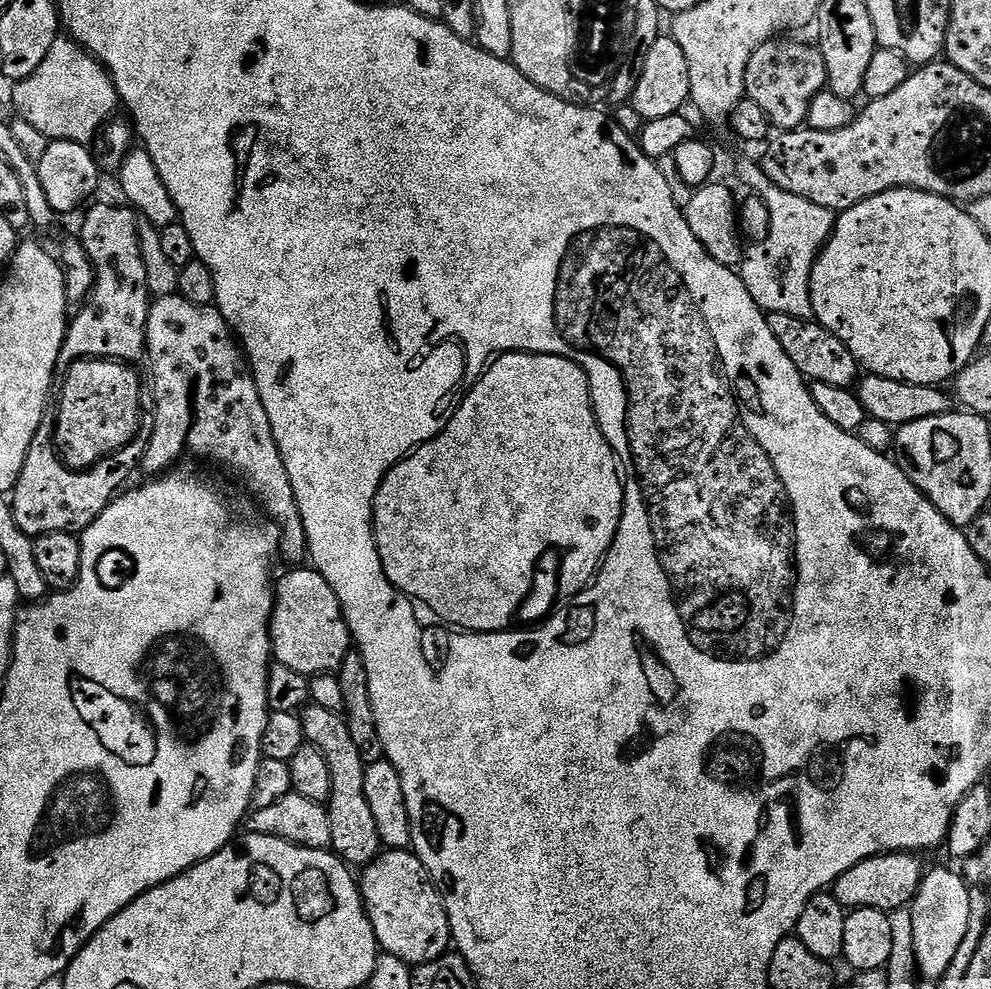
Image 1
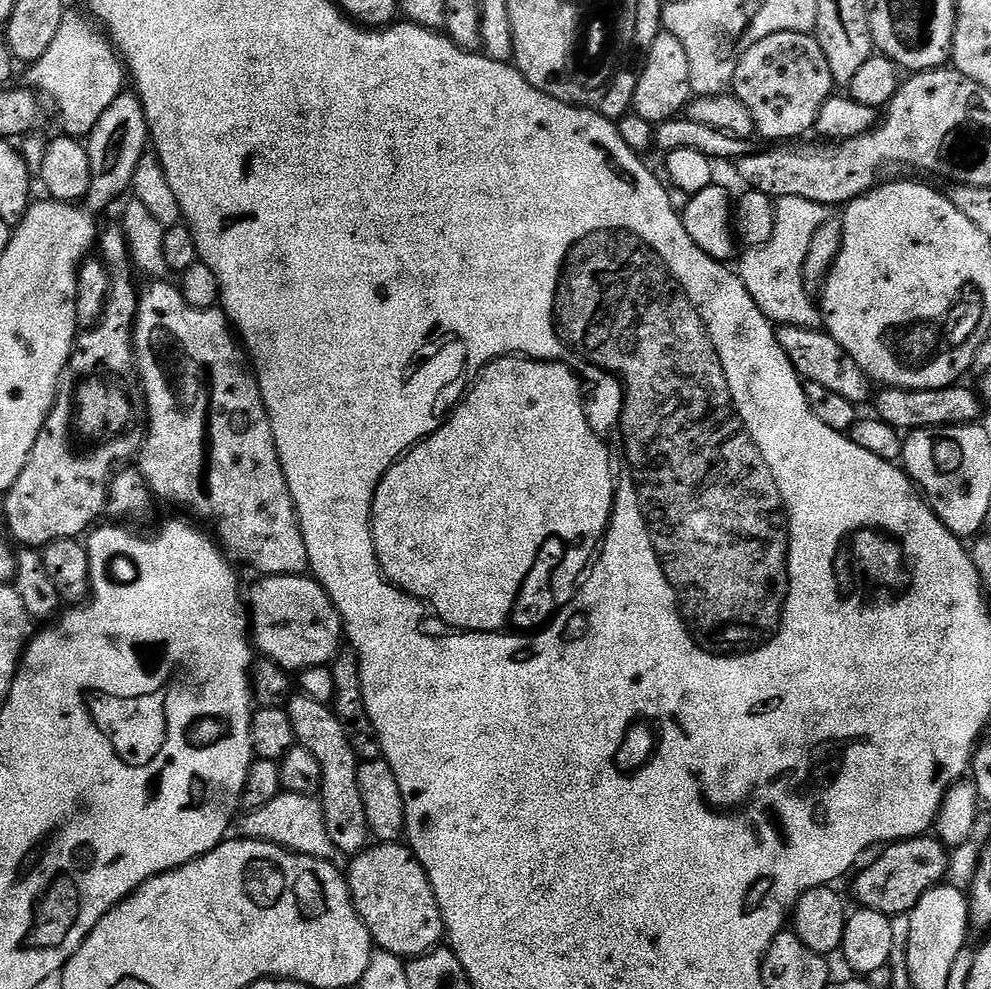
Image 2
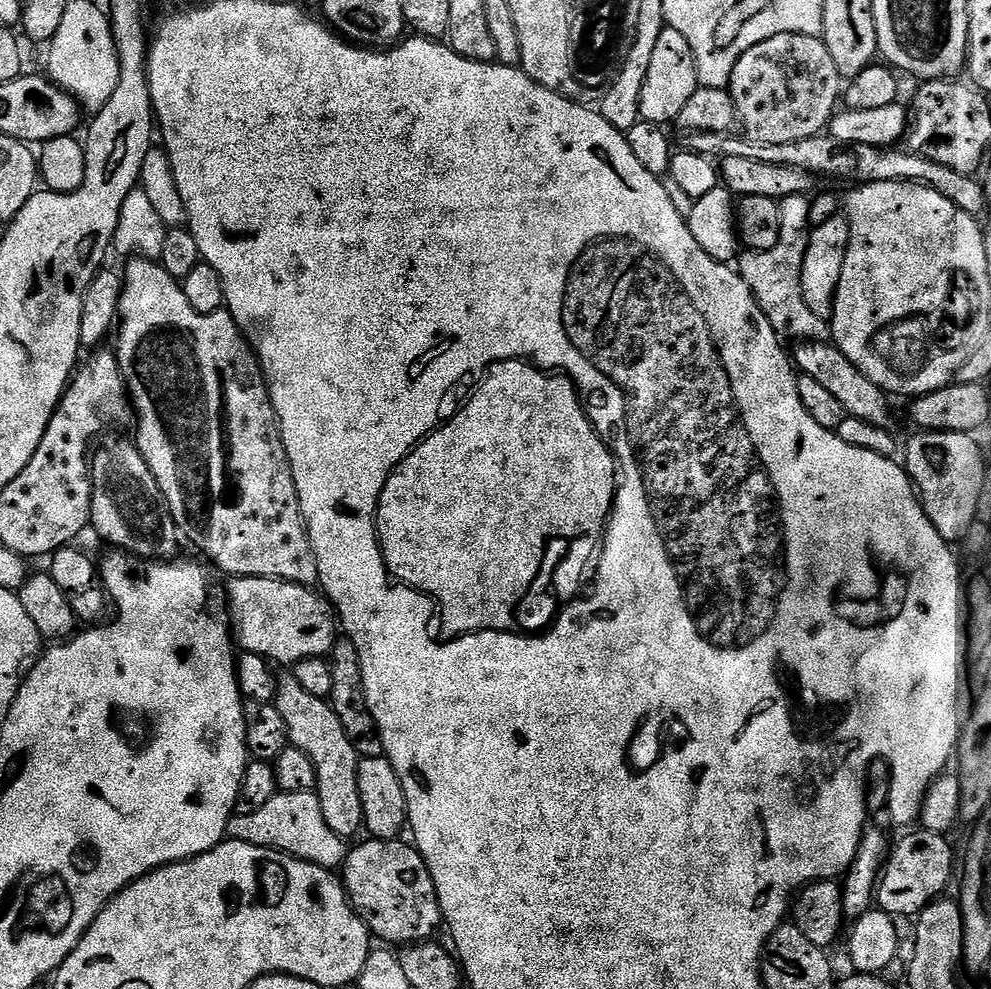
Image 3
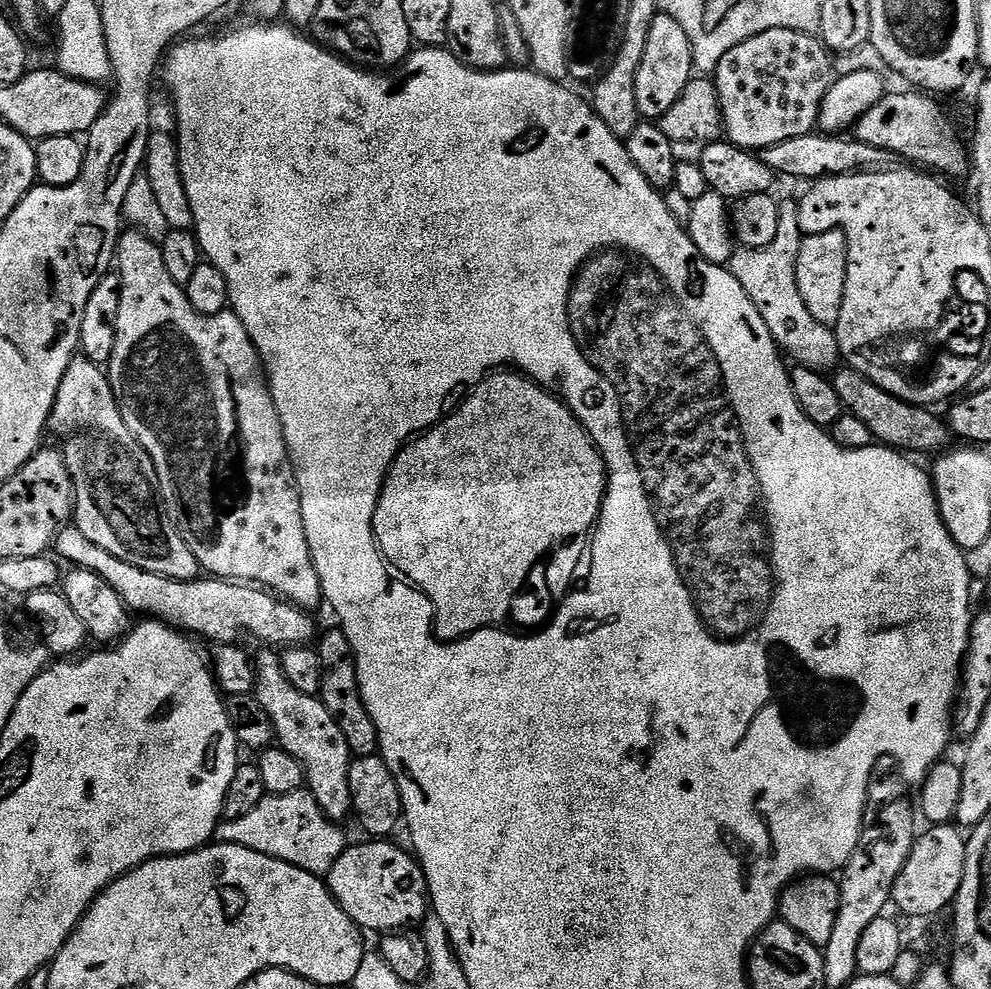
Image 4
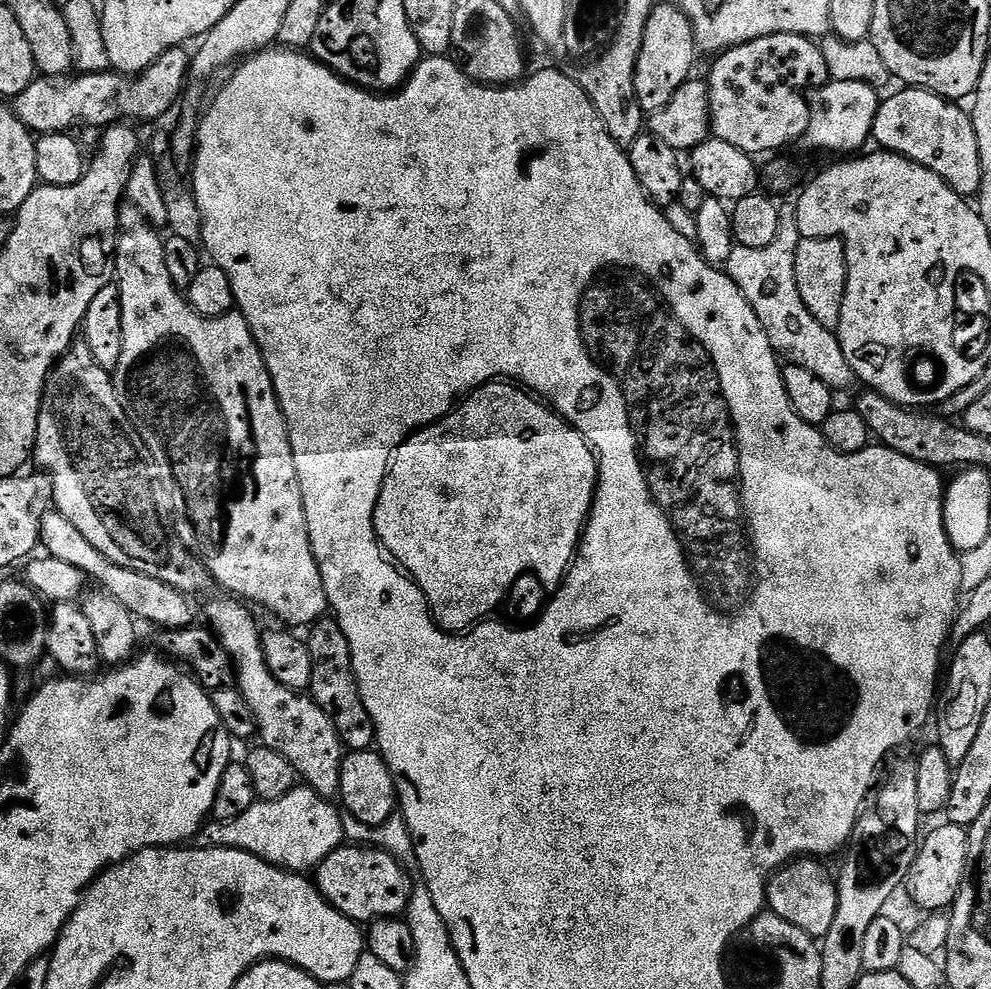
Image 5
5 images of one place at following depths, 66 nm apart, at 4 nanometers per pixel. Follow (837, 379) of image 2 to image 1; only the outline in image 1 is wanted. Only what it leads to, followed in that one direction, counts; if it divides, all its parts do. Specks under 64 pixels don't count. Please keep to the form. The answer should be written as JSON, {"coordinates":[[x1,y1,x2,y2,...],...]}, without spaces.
{"coordinates":[[773,312,768,316,770,334,778,338,778,346,794,362,794,366,804,376,808,382,827,382,830,386,842,386,852,388,857,383,858,365,854,354,846,350,846,346,830,330,826,330,821,324,816,323,815,319,803,316,791,316,781,312]]}

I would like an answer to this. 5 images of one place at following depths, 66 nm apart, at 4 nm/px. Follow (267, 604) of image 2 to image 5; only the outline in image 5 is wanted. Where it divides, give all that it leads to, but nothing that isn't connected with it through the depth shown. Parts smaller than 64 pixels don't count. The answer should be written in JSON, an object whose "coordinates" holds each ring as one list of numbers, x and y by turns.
{"coordinates":[[55,510,45,511,40,517,40,544,47,555,67,562,70,566,78,566,89,581,97,580,99,587,109,596,118,598,126,610,136,617,137,621,149,620,152,624,161,624,164,630,174,628,191,628,197,623,195,599,189,598,174,586,162,582,158,578,150,578,150,574,138,574,138,570,130,570,110,562,102,550,94,550,94,545,86,542,86,537,61,512]]}

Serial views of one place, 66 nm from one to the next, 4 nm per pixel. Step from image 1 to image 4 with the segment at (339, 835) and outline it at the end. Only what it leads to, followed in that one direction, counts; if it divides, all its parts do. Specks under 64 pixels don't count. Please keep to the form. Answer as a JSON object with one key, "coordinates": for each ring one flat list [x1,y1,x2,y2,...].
{"coordinates":[[260,651,264,652,255,653,254,656,256,665,254,695,257,702,262,706,262,710,266,710,266,714,270,714,270,722,276,731,275,743,282,750,286,750,286,754,294,754,294,758,298,758,298,762,304,767,306,788,317,800,317,804,323,810,326,818,335,822,343,822,342,820,346,819,347,816,349,819,353,815,353,811,348,775,354,757,346,742,346,734,342,734,342,730,338,730,338,722,334,722,334,718,330,718,330,710,326,710,326,706,321,702,319,696,302,694,302,690,294,690,294,686,290,686,290,678,286,678,286,674,282,670,279,651]]}

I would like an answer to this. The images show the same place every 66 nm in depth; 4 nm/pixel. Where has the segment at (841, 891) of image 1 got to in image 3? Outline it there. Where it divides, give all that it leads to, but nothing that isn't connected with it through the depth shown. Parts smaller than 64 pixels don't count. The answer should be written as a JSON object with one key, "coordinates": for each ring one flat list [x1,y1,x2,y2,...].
{"coordinates":[[919,831,910,833,905,840,900,840,897,844,895,841,875,890,874,900,879,911,887,912,893,918,919,917,929,904,935,904,947,893,944,891,952,880,952,871,955,868,957,871,958,868,956,852,952,849,949,837,945,833]]}

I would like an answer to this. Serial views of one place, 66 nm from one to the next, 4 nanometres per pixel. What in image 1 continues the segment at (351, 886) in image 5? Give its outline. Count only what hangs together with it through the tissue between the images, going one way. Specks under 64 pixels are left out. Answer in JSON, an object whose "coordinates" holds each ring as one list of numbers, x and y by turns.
{"coordinates":[[384,850,380,855,363,869,364,873,359,873,358,883,360,885,360,896,364,900,364,913,368,915,370,926,376,935,376,943,385,953,393,955,394,958,401,959,406,965,415,966,417,964,425,964,426,962,434,962,439,956,445,955,449,951,452,944,452,931,450,930,450,922,448,915,444,909,444,903,440,897,440,891,436,888,435,884,428,876,428,872,422,866,422,862,416,857,415,852,411,850]]}

